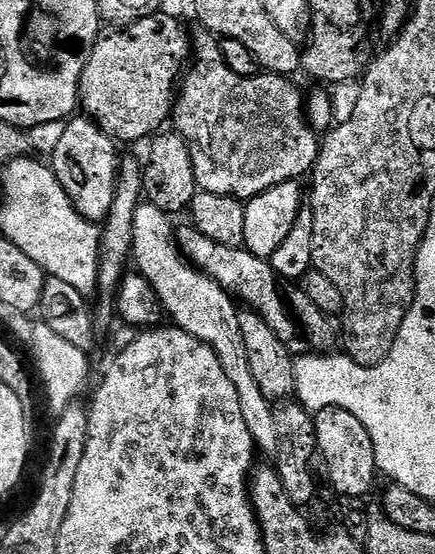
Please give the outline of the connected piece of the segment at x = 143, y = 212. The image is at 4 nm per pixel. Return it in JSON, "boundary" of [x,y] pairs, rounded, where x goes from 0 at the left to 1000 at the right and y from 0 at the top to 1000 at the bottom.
{"boundary":[[[320,366],[306,394],[306,478],[313,477],[315,493],[343,509],[370,558],[386,563],[402,590],[487,625],[515,675],[552,717],[552,747],[561,747],[561,764],[570,767],[570,783],[579,783],[586,810],[595,818],[625,819],[639,803],[632,731],[602,711],[570,661],[547,585],[545,551],[494,505],[423,468],[409,451],[402,410],[389,397],[389,388],[363,374]]]}

